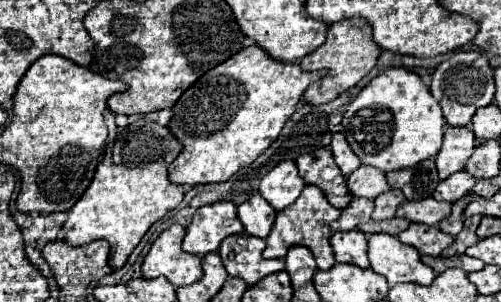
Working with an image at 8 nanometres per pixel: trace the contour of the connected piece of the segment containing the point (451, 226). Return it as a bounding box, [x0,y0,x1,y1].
[439,192,479,236]

